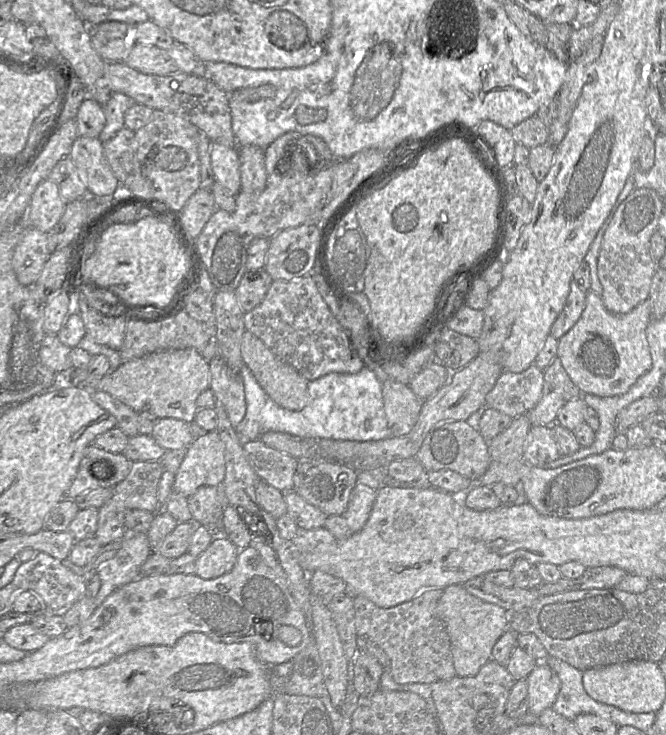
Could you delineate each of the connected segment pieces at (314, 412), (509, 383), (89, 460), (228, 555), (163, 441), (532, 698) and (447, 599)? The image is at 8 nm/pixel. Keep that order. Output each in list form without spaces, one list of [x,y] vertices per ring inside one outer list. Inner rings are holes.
[[[247,365],[239,370],[243,380],[246,413],[235,428],[242,440],[256,440],[268,431],[287,433],[302,439],[340,441],[379,441],[391,436],[382,397],[382,382],[376,373],[364,367],[356,374],[329,373],[308,383],[309,401],[301,411],[277,405],[263,390]]]
[[[531,365],[526,370],[502,372],[485,397],[484,407],[496,409],[512,419],[534,409],[542,397],[544,370]]]
[[[92,443],[83,453],[66,498],[75,499],[96,488],[113,489],[128,476],[130,468],[131,462],[123,453],[112,453]]]
[[[221,534],[215,536],[207,549],[196,558],[195,574],[203,579],[214,579],[230,572],[239,550],[227,537]]]
[[[158,418],[151,436],[166,451],[188,448],[194,439],[189,423],[174,418]]]
[[[539,662],[526,677],[528,685],[527,712],[539,716],[545,709],[552,708],[561,688],[558,675],[544,662]]]
[[[463,585],[444,588],[435,613],[450,637],[453,665],[459,677],[475,676],[491,659],[494,644],[508,629],[510,614],[504,608],[470,594]]]

